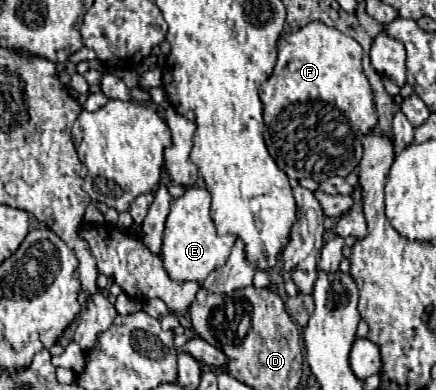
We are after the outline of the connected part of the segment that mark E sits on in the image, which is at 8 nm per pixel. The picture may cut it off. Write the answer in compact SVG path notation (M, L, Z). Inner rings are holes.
M188 188L184 196L172 200L162 242L162 262L172 280L204 282L214 268L220 268L228 260L236 236L234 234L220 236L216 232L216 224L210 216L210 200L212 196L206 188Z

